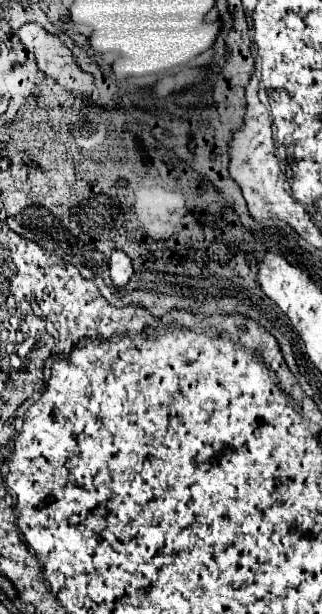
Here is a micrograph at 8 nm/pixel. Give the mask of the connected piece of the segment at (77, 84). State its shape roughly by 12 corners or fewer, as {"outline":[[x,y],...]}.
{"outline":[[30,22],[18,30],[38,68],[70,92],[90,98],[92,74],[62,40]]}

